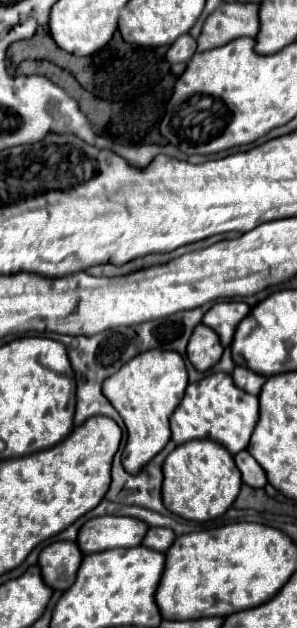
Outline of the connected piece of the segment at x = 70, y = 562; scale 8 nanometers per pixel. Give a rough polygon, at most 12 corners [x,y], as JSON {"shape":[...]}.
{"shape":[[54,542],[38,556],[52,590],[72,584],[82,562],[74,542]]}

